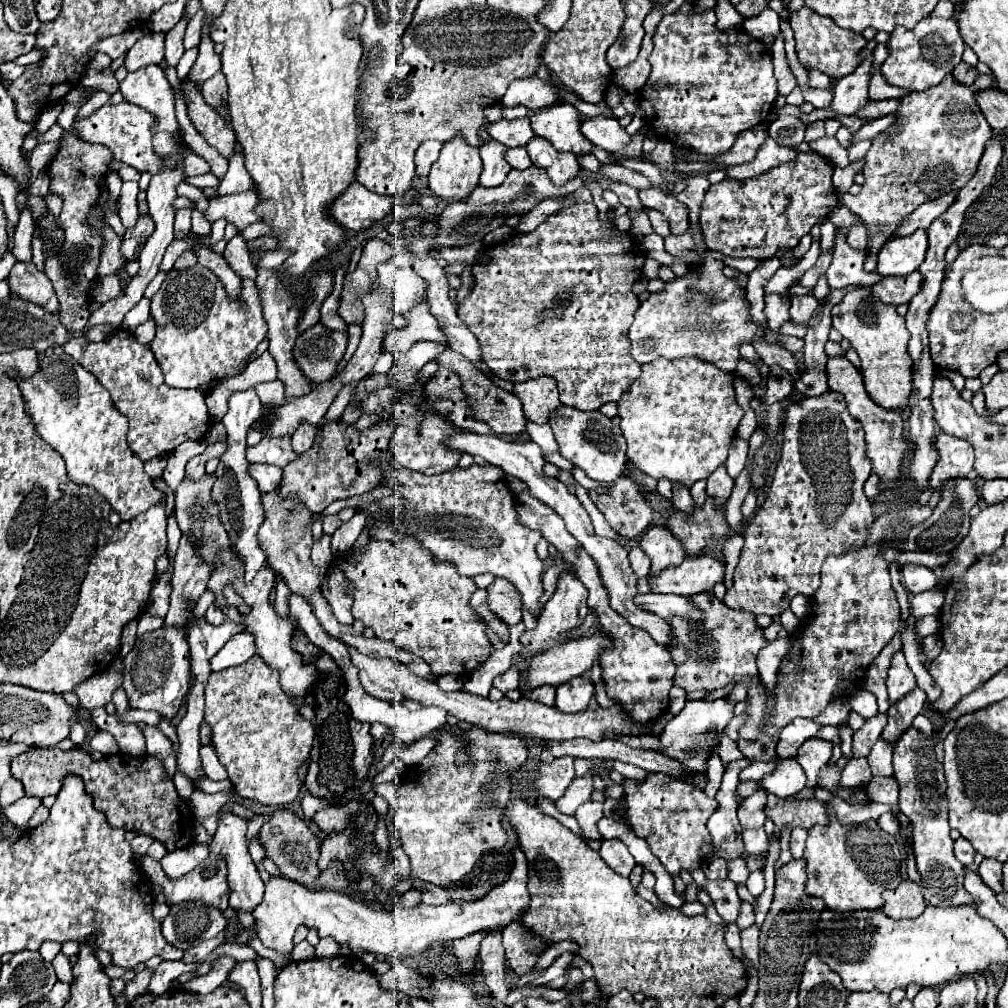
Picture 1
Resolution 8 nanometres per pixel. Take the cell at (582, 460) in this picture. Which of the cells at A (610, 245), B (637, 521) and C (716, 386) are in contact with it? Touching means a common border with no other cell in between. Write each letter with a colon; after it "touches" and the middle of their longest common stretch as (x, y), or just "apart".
A: touches (579, 408)
B: touches (616, 479)
C: touches (624, 442)

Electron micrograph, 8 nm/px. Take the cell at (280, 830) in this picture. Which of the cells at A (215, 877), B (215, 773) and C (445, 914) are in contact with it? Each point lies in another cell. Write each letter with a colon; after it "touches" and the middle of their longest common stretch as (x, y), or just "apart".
A: apart
B: apart
C: touches (298, 881)

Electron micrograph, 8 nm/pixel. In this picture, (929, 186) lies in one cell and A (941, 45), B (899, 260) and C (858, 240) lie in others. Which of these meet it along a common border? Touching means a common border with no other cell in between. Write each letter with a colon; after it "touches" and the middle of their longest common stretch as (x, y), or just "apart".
A: touches (932, 87)
B: touches (878, 253)
C: touches (867, 237)

